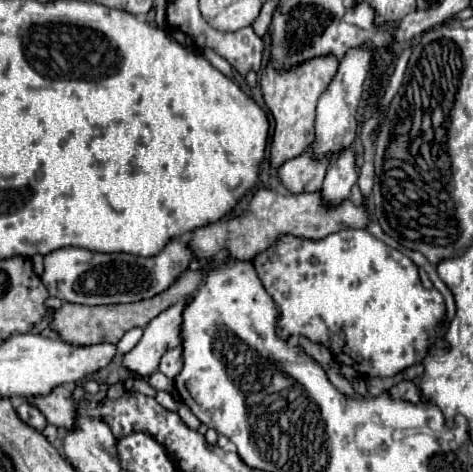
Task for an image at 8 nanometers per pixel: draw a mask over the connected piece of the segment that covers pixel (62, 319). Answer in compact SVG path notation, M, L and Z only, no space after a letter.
M185 270L165 292L149 298L149 300L141 300L141 302L133 302L133 304L117 304L117 306L81 306L81 304L69 304L65 302L59 310L55 310L53 314L53 328L61 334L61 338L69 344L75 346L91 346L91 344L115 344L127 330L141 326L145 328L151 318L155 318L157 314L161 314L161 310L167 310L169 306L185 300L187 296L191 296L197 286L203 282L205 278L205 270Z

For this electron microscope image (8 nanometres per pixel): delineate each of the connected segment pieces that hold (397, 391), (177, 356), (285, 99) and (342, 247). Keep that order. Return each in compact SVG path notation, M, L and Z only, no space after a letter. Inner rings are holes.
M403 380L403 382L395 384L389 392L393 394L393 398L409 398L409 402L419 402L419 398L421 398L413 380Z
M173 348L169 350L161 362L159 362L159 372L163 372L165 376L169 378L175 378L179 372L181 372L181 366L183 366L183 358L181 358L181 348Z
M313 58L305 62L305 66L299 66L297 70L285 74L277 74L271 66L265 66L261 70L261 80L259 80L261 94L275 118L275 132L269 152L269 164L273 168L279 168L287 160L301 156L309 148L309 142L313 142L315 106L319 96L325 92L325 88L337 74L337 68L339 68L337 58Z
M365 228L341 230L317 242L305 242L293 236L279 238L277 246L271 246L253 258L253 266L263 288L279 306L281 336L289 338L291 334L303 334L309 340L327 346L339 362L343 362L343 354L347 354L353 368L363 376L395 376L403 368L421 362L429 348L443 342L443 294L435 288L425 290L413 260L407 258L401 250L377 240ZM331 326L337 326L339 332L331 334Z

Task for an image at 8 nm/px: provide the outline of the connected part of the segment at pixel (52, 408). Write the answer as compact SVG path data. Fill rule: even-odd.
M61 386L47 396L29 398L29 402L45 414L49 424L61 428L61 432L75 430L75 422L81 416L81 412L79 412L79 402L73 400L71 396L71 388Z

